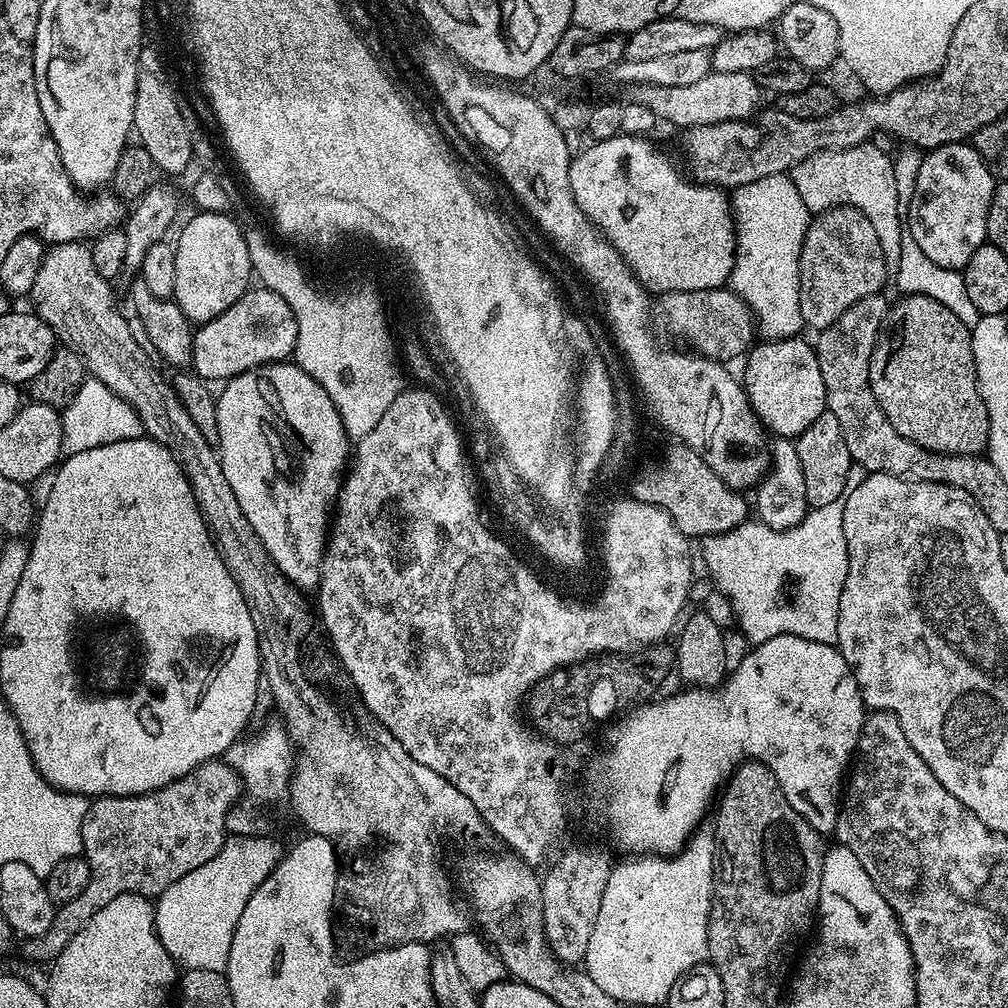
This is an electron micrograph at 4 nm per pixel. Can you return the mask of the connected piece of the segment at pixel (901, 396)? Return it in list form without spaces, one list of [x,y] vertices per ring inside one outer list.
[[[907,294],[899,298],[901,300],[897,304],[895,301],[888,309],[868,371],[870,390],[882,414],[890,418],[890,426],[894,426],[902,438],[910,438],[910,442],[918,442],[918,446],[926,450],[951,456],[981,455],[988,446],[990,422],[976,385],[970,328],[959,321],[953,311],[942,306],[942,302],[934,302],[934,298]]]

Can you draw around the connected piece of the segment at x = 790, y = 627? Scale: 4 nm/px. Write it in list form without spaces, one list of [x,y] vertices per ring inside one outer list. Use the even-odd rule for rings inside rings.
[[[843,499],[818,506],[806,514],[798,526],[774,530],[759,522],[745,522],[734,530],[703,537],[704,564],[720,592],[732,603],[738,631],[755,646],[779,636],[801,636],[814,642],[835,644],[838,634],[838,598],[846,586],[848,551],[842,534]]]

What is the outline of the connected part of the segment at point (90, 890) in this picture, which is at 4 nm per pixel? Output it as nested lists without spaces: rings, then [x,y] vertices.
[[[223,759],[207,760],[198,765],[190,774],[170,782],[153,792],[143,792],[137,796],[102,796],[93,799],[88,805],[88,813],[82,822],[82,853],[90,866],[90,882],[86,890],[74,898],[74,902],[66,902],[59,905],[54,922],[46,934],[23,941],[24,952],[32,960],[55,961],[58,954],[62,954],[64,947],[102,910],[118,898],[118,894],[130,894],[137,892],[139,896],[159,898],[166,889],[174,886],[178,878],[186,878],[190,870],[198,870],[198,866],[206,866],[210,858],[220,853],[220,847],[226,839],[226,825],[228,814],[237,807],[236,803],[242,797],[242,785],[240,776]]]

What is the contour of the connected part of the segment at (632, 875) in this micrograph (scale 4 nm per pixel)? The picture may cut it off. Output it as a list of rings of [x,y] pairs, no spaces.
[[[701,826],[692,833],[687,844],[679,852],[666,857],[655,854],[636,854],[631,858],[619,861],[618,866],[613,867],[610,878],[606,882],[606,890],[602,894],[602,906],[598,910],[598,922],[594,922],[594,930],[590,934],[590,946],[586,946],[586,954],[582,961],[583,971],[594,978],[594,982],[610,998],[620,1001],[621,1005],[628,1004],[660,1004],[663,1005],[672,993],[672,987],[676,985],[692,968],[705,963],[708,955],[708,915],[712,909],[712,871],[714,868],[714,853],[716,851],[716,837],[713,829]]]

